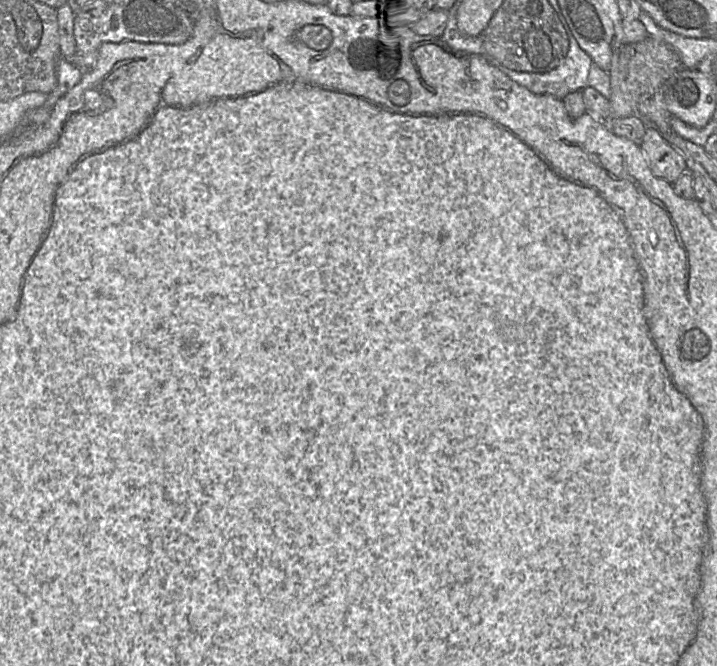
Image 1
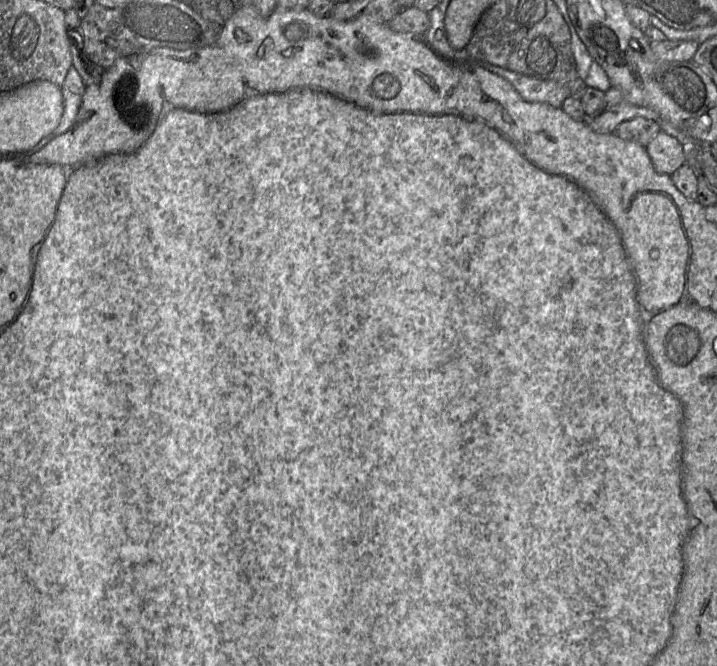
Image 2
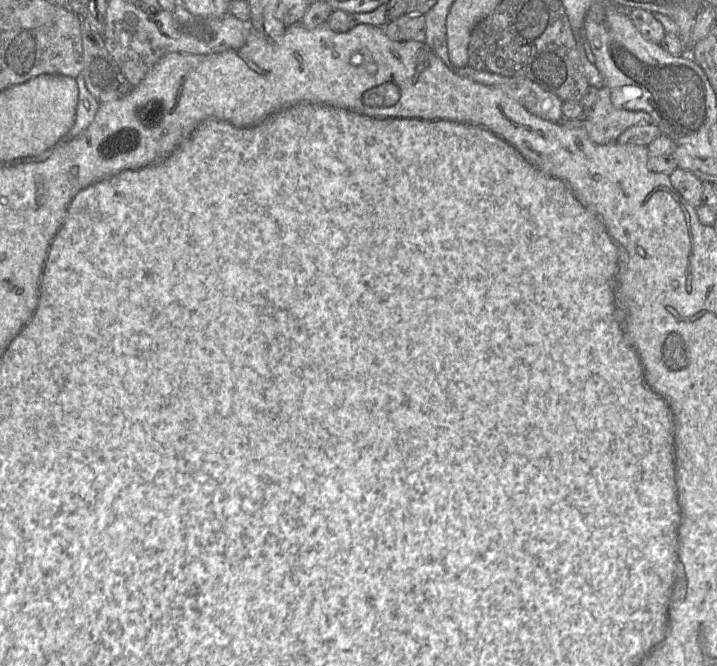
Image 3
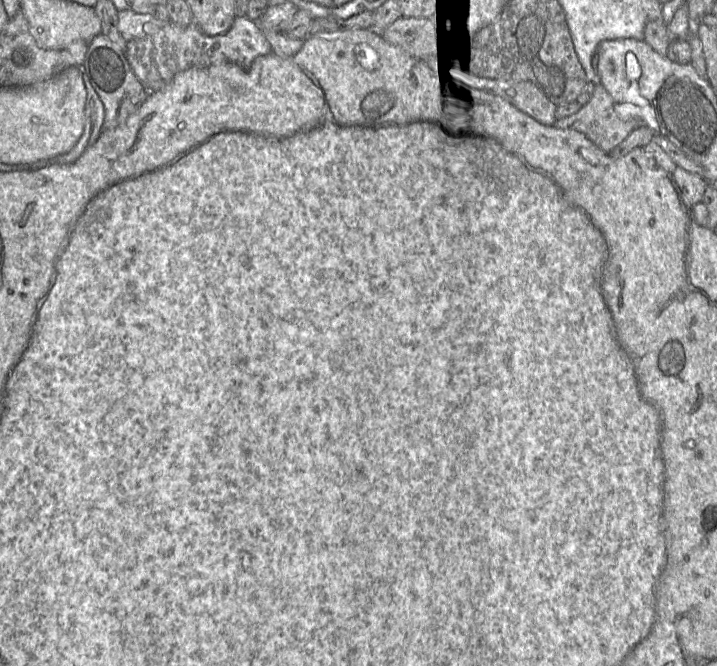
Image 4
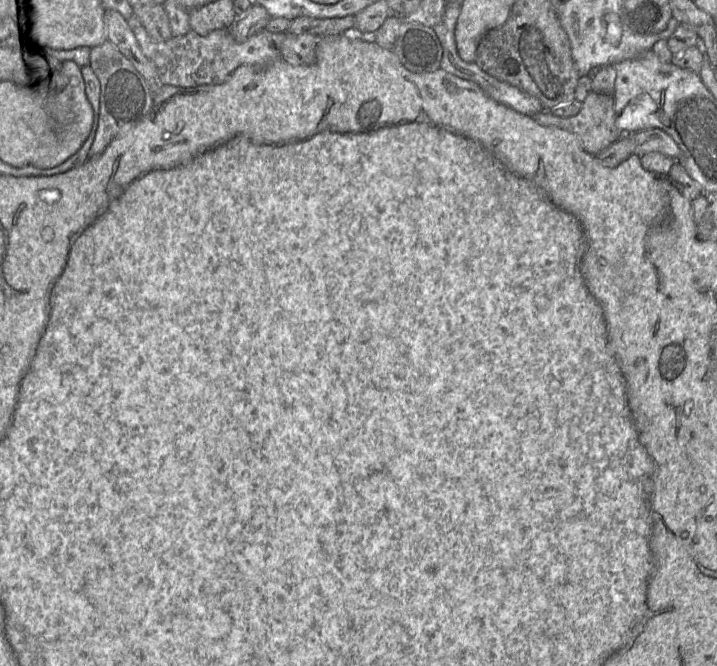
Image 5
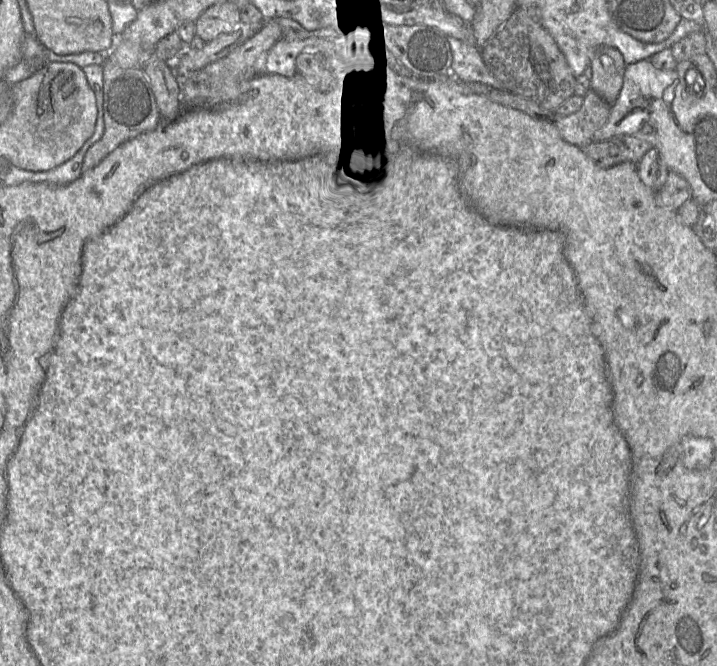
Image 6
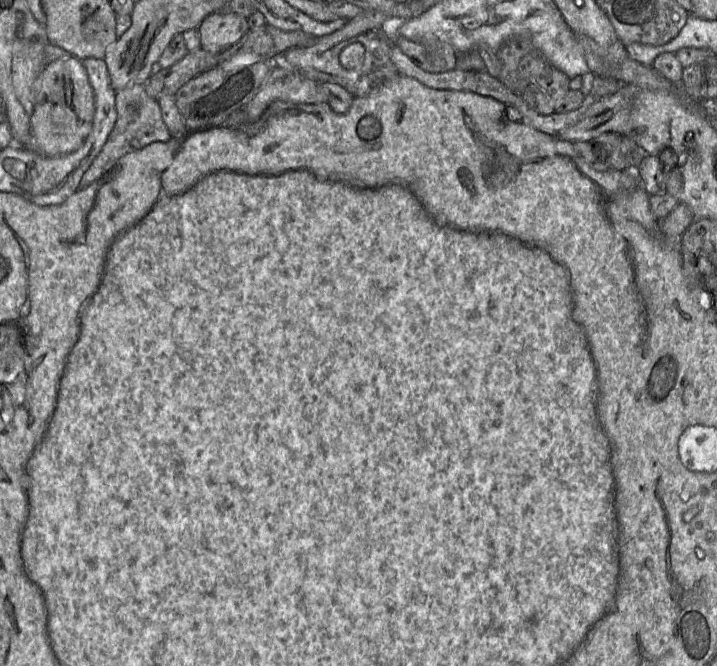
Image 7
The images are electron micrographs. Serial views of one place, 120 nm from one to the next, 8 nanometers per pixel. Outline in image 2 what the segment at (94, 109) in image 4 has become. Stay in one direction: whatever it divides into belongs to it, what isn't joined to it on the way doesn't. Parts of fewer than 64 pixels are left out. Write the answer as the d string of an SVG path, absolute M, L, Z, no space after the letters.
M73 65L70 67L61 88L64 113L61 122L52 133L54 135L64 133L73 125L86 89L80 73Z

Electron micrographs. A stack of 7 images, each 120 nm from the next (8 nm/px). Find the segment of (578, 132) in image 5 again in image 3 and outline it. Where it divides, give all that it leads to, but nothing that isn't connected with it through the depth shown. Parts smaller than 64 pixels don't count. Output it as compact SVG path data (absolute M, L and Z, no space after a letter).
M607 87L599 90L596 103L576 119L563 119L567 127L585 129L589 138L596 144L616 142L629 127L638 124L651 124L647 112L620 109L612 103Z

